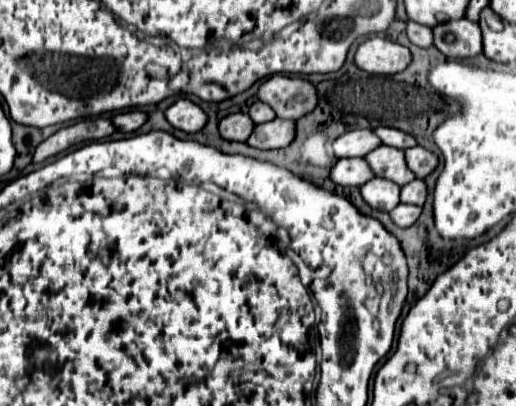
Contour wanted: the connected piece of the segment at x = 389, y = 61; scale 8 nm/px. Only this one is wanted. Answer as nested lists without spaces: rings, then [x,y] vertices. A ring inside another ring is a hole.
[[[380,36],[368,38],[356,52],[356,66],[368,74],[396,74],[406,70],[410,62],[412,54],[406,46]]]

